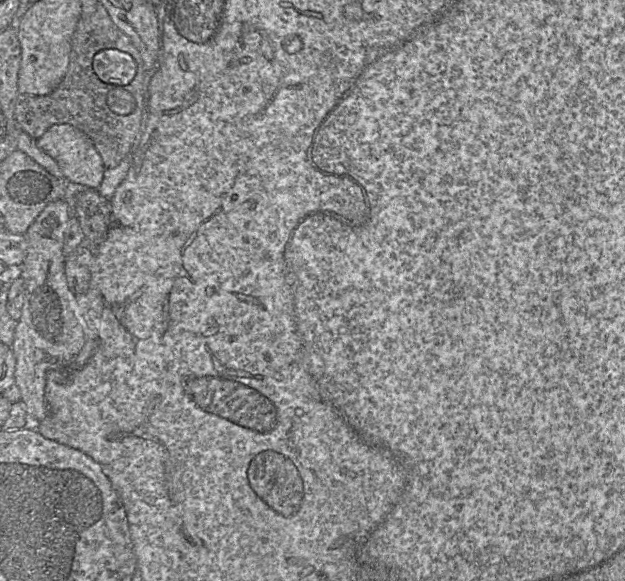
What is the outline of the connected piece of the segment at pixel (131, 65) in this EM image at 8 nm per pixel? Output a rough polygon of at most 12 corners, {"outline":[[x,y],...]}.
{"outline":[[117,49],[95,54],[92,68],[104,83],[127,85],[133,57]]}

